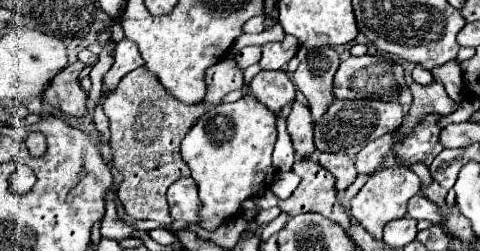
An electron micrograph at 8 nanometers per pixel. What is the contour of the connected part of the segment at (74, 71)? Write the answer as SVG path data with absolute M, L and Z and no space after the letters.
M74 61L70 65L66 65L48 85L48 89L44 93L58 93L58 109L68 115L68 117L84 117L88 115L86 109L86 101L88 95L86 91L80 87L78 75L82 71L82 63Z

